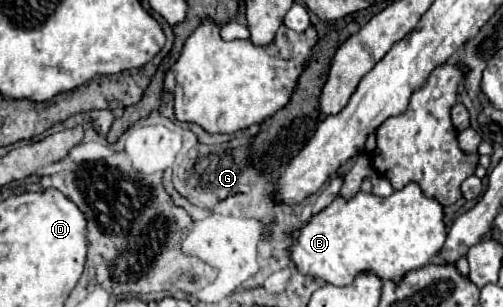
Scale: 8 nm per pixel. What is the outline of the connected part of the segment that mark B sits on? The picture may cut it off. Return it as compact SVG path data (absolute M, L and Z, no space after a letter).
M409 182L403 190L397 190L387 198L379 198L371 192L359 192L351 200L343 200L341 196L337 196L325 210L315 214L301 228L297 242L289 250L291 260L301 274L323 278L333 286L349 286L361 272L373 272L381 280L401 282L407 272L427 266L431 258L439 254L445 244L445 236L447 228L443 222L443 206L435 198L425 196L415 182Z

